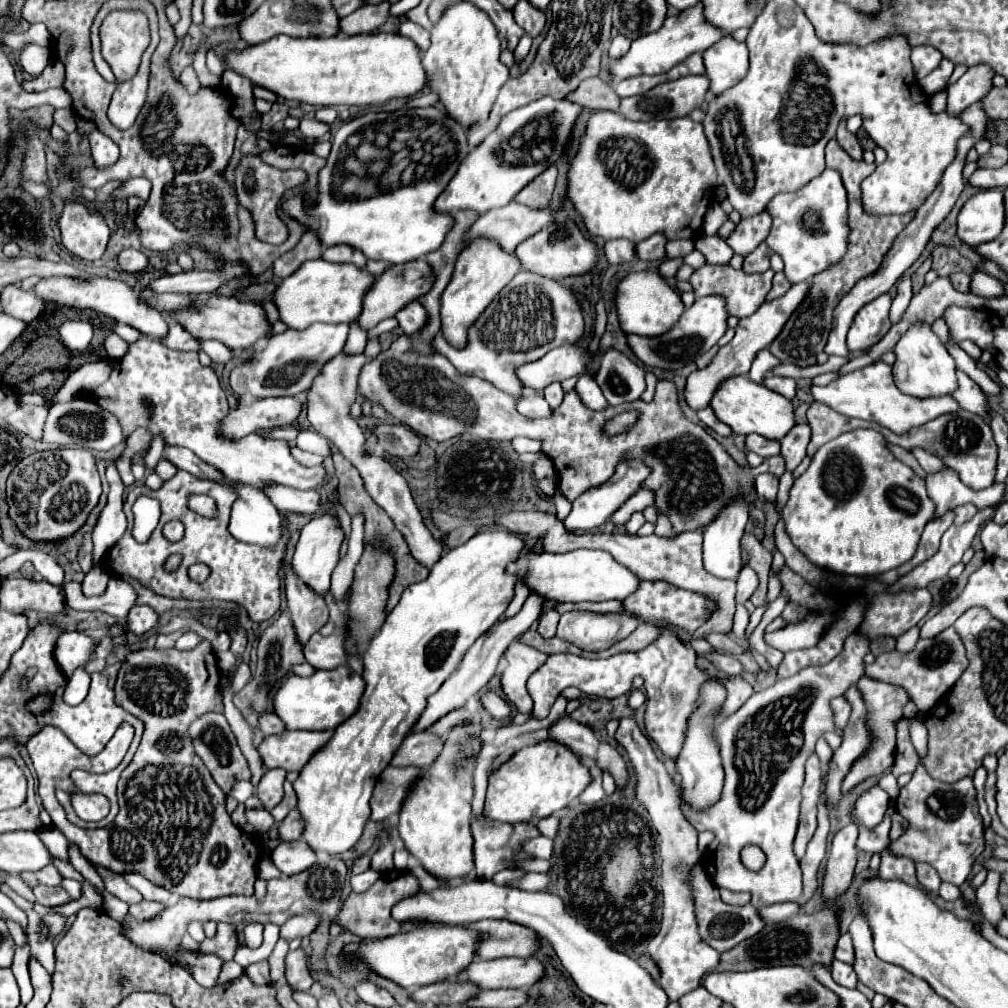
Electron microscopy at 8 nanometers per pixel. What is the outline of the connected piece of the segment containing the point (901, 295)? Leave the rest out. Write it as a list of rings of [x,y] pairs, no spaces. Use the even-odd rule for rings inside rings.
[[[903,278],[899,282],[899,286],[897,286],[897,296],[895,296],[893,306],[891,306],[891,314],[889,314],[891,324],[897,324],[903,318],[909,302],[911,302],[911,296],[913,296],[913,292],[911,292],[911,278]]]

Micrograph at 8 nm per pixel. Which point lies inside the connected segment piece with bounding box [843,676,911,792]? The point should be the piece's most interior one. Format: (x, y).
(885, 701)

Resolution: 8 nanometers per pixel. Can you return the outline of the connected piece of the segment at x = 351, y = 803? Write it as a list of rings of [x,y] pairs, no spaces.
[[[487,530],[471,536],[463,546],[443,554],[441,562],[433,566],[429,578],[405,588],[399,604],[391,610],[391,614],[385,618],[385,624],[371,638],[365,652],[363,672],[367,688],[361,698],[359,710],[353,714],[353,718],[345,720],[335,730],[333,742],[329,742],[329,746],[325,746],[321,754],[315,754],[305,770],[301,770],[297,782],[293,782],[299,798],[297,808],[301,808],[301,814],[307,822],[305,834],[301,838],[315,852],[341,854],[353,848],[361,838],[363,826],[371,814],[369,798],[375,780],[389,766],[401,742],[417,724],[427,706],[427,698],[449,678],[449,674],[453,674],[453,670],[457,670],[461,658],[465,656],[465,650],[469,650],[477,636],[489,630],[489,626],[493,626],[493,622],[503,616],[509,602],[513,600],[517,576],[507,574],[507,566],[521,554],[525,554],[525,542],[527,540],[523,536],[511,534],[507,530]]]

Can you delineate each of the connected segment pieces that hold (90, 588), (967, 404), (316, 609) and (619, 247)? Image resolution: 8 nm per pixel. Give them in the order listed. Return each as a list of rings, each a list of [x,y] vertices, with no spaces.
[[[93,566],[83,580],[83,594],[85,596],[93,596],[93,594],[104,594],[109,582],[109,574],[101,568],[101,566]]]
[[[957,370],[957,382],[959,382],[959,386],[951,396],[959,402],[959,406],[963,410],[967,410],[967,412],[973,412],[973,414],[979,414],[983,418],[989,418],[991,408],[989,408],[985,392],[967,374],[963,374],[959,370]]]
[[[291,570],[285,574],[285,594],[297,642],[305,646],[307,640],[329,620],[327,604],[323,598],[317,598],[297,576],[293,576]]]
[[[609,240],[605,244],[605,254],[607,254],[609,264],[623,264],[637,258],[635,244],[629,240]]]

